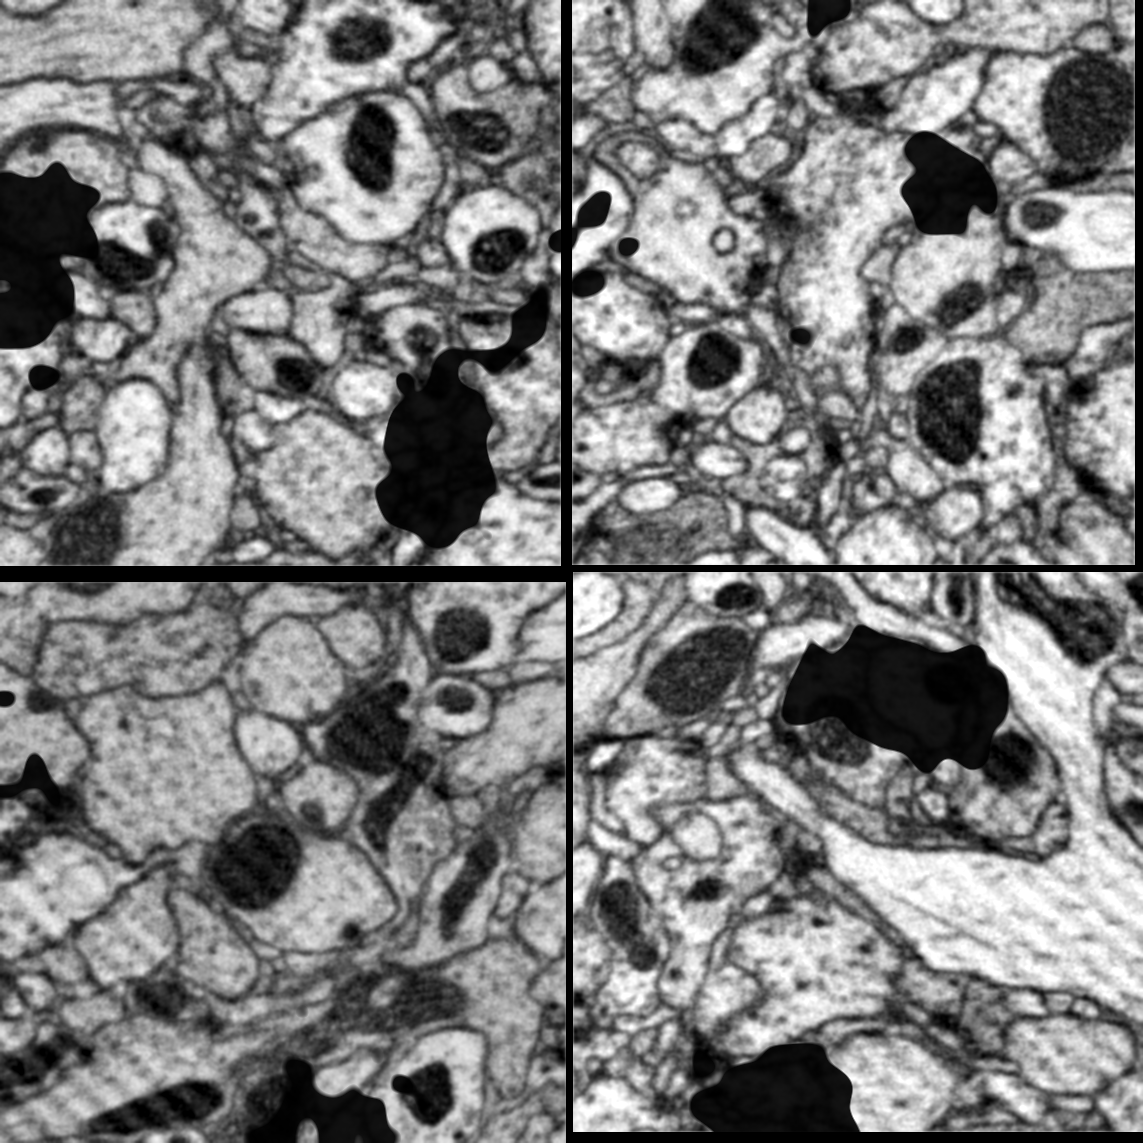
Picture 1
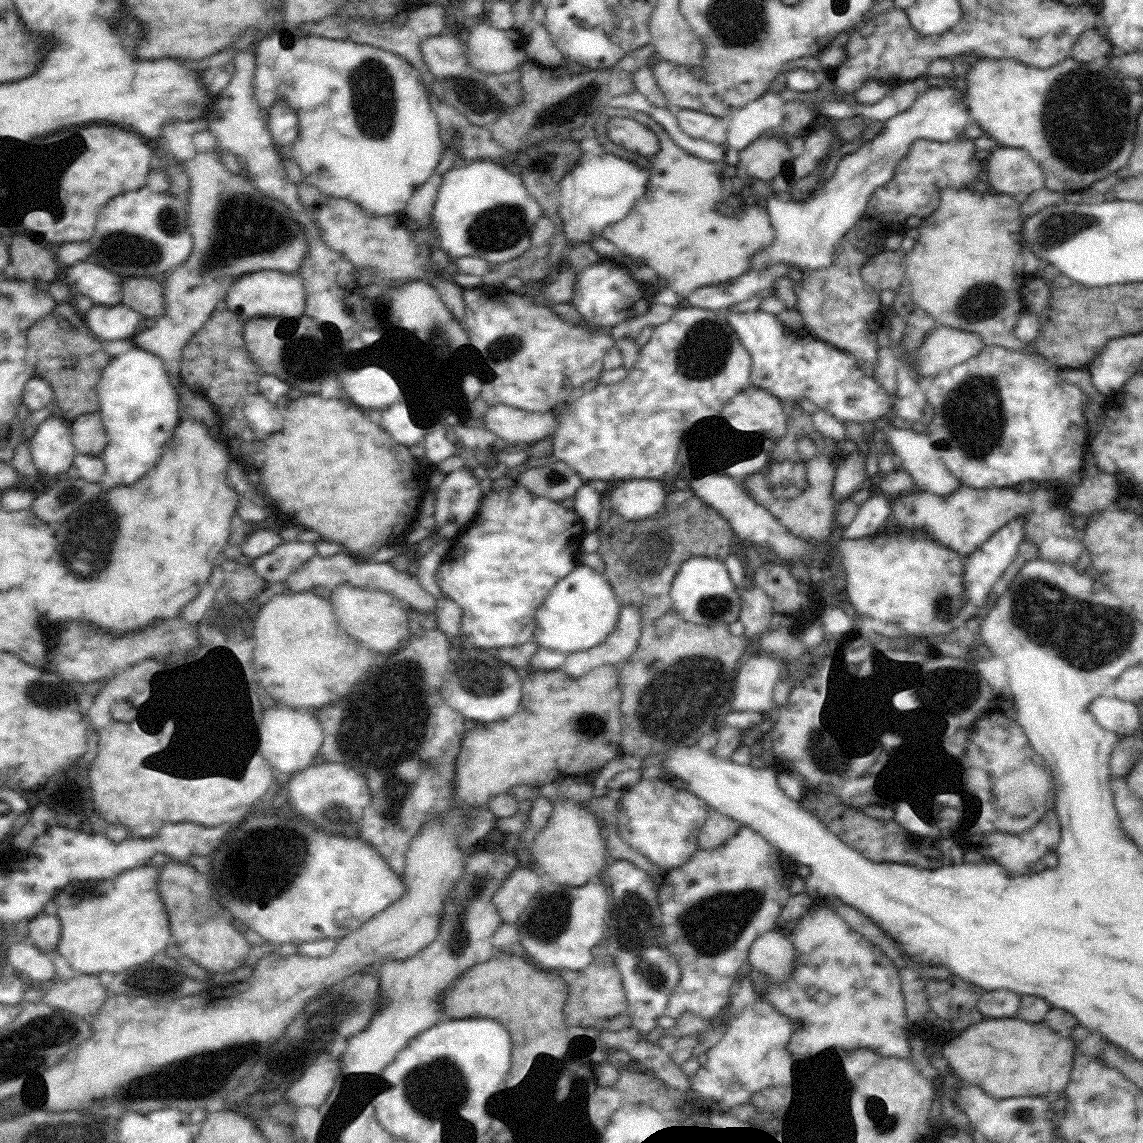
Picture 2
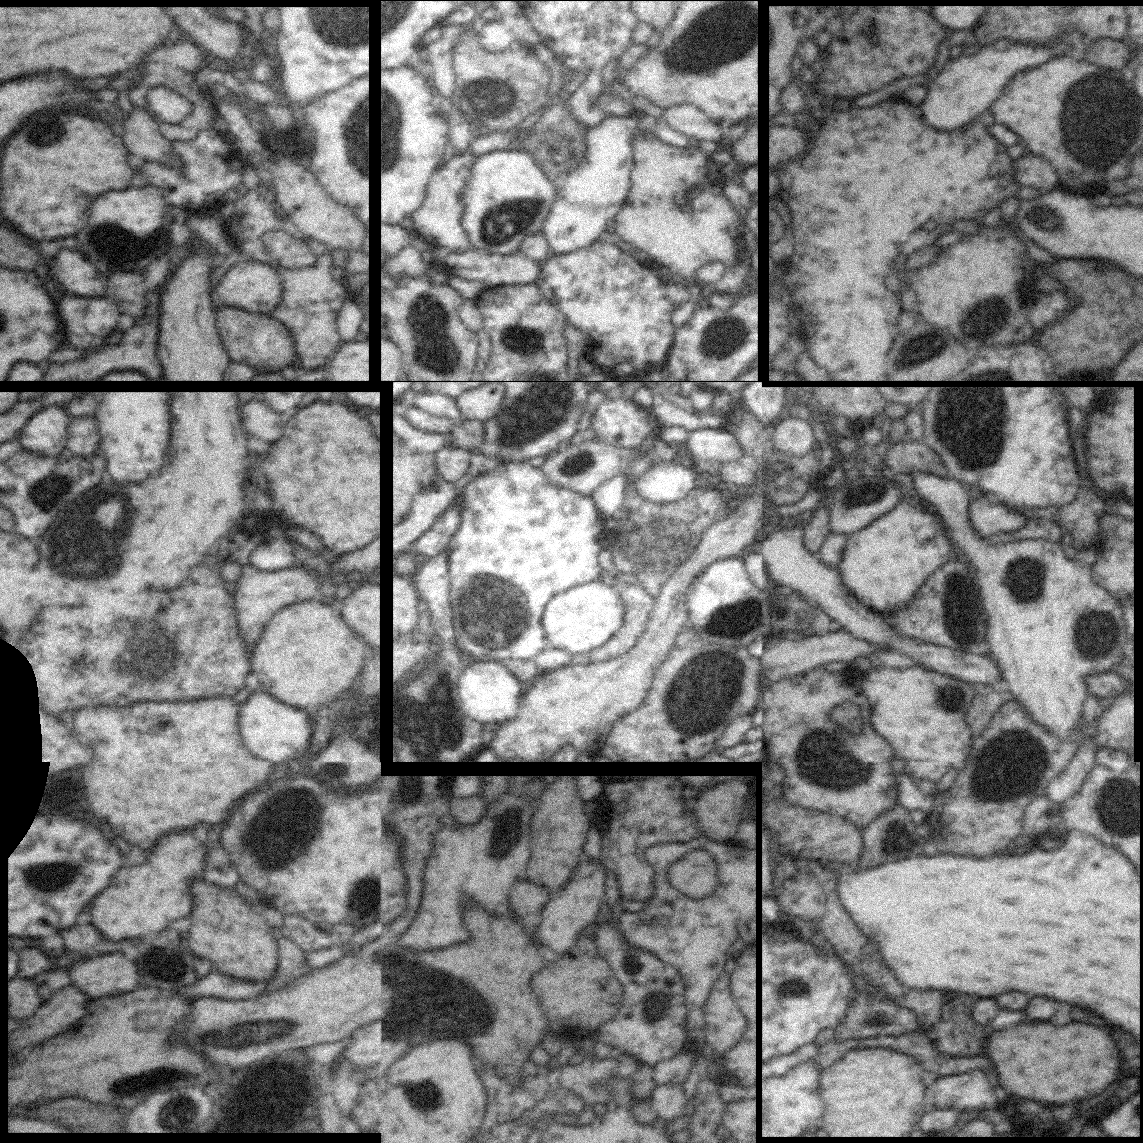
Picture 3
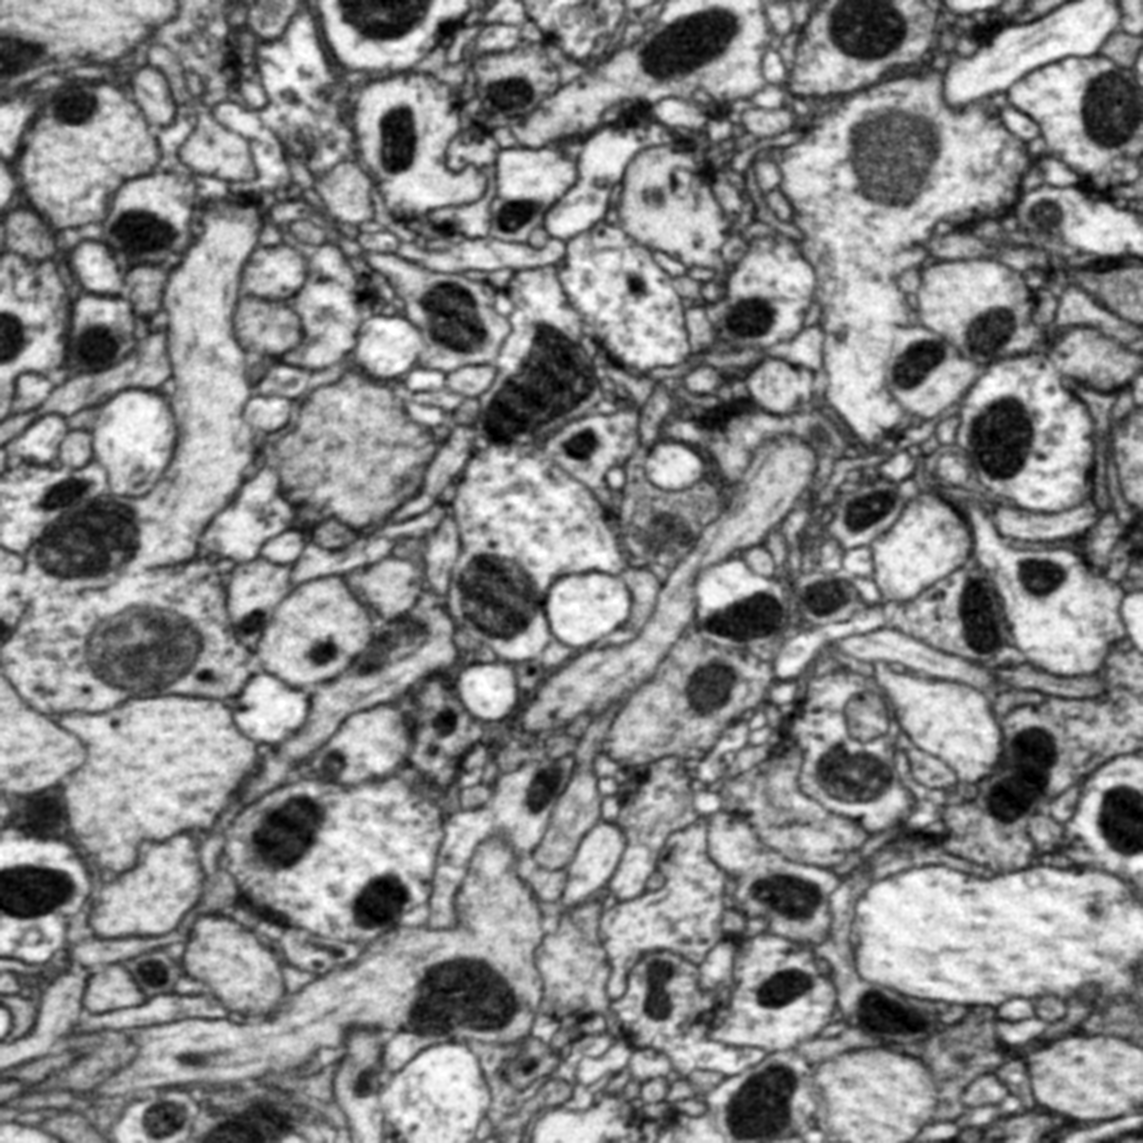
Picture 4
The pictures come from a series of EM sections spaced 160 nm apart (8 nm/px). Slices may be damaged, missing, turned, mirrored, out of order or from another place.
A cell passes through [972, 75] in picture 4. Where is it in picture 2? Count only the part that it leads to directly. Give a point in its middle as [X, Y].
[807, 232]

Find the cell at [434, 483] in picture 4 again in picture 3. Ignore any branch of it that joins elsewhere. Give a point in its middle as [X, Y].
[427, 509]

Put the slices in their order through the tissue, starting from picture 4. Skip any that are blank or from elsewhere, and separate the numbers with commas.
4, 3, 1, 2

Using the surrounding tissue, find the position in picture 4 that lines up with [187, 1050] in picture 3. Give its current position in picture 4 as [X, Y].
[174, 1066]

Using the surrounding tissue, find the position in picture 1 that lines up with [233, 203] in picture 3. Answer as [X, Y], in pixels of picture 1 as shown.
[233, 219]

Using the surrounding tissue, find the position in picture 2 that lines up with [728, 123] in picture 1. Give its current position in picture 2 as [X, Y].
[740, 114]

